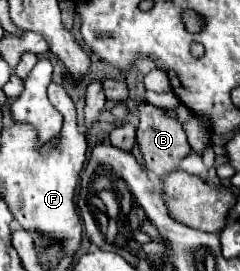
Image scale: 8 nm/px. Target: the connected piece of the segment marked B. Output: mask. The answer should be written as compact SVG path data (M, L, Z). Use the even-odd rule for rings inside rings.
M142 104L138 108L140 112L140 124L138 124L138 132L136 132L136 142L140 146L140 152L144 156L144 162L146 162L146 168L156 174L158 178L174 172L180 164L182 158L188 156L190 152L190 144L186 140L186 132L184 128L180 126L178 120L174 118L168 118L160 108L152 106L152 104Z

